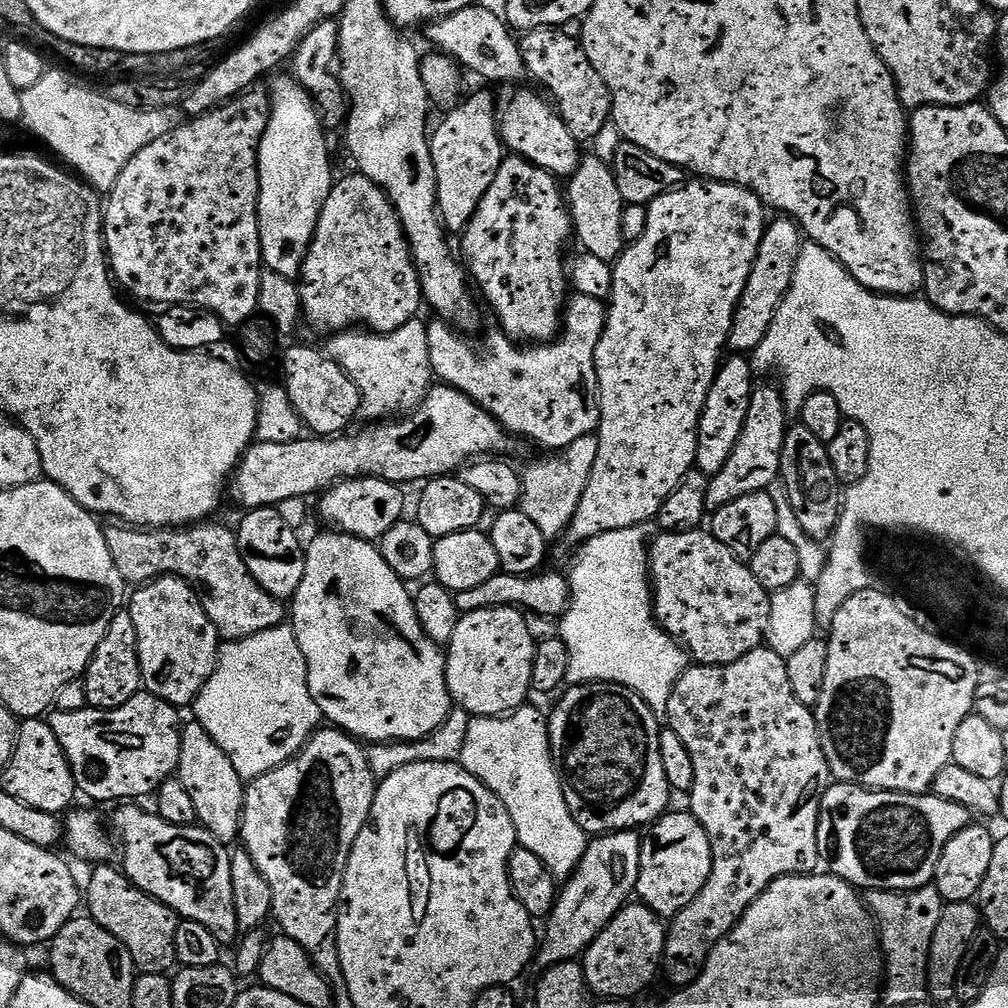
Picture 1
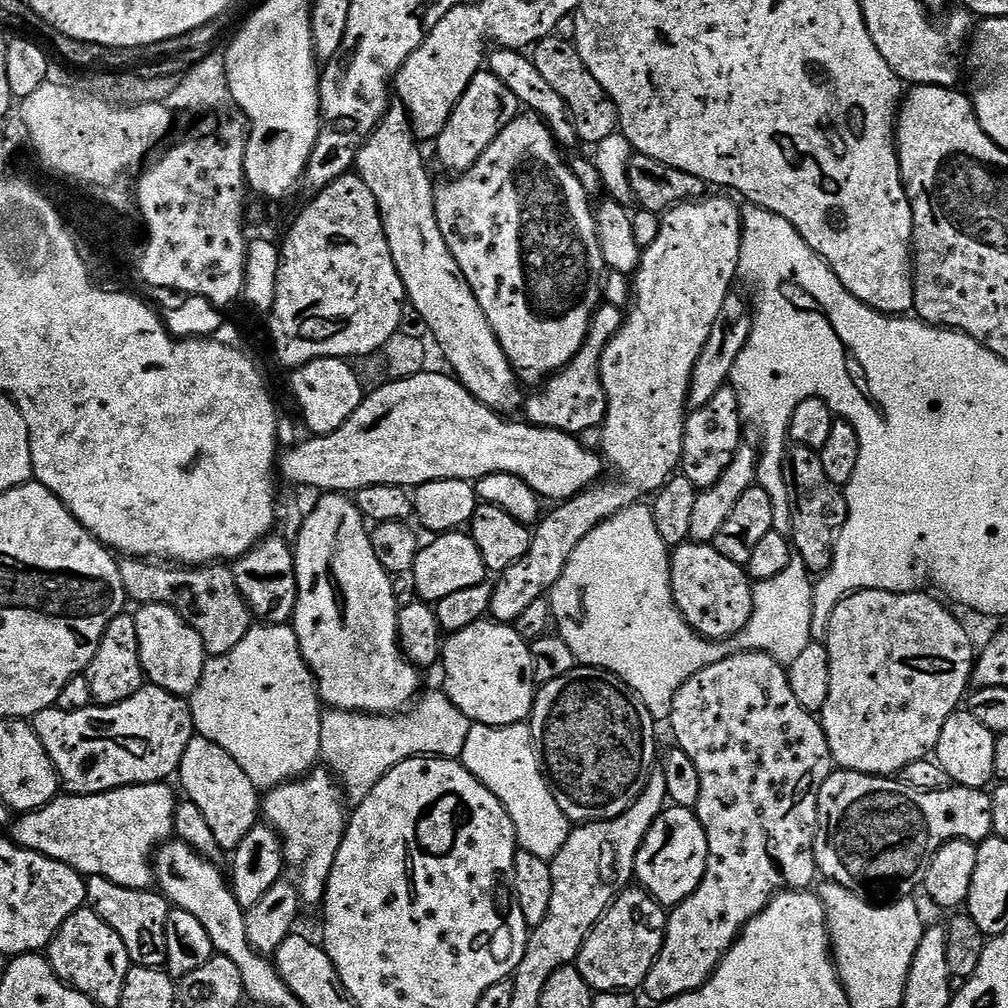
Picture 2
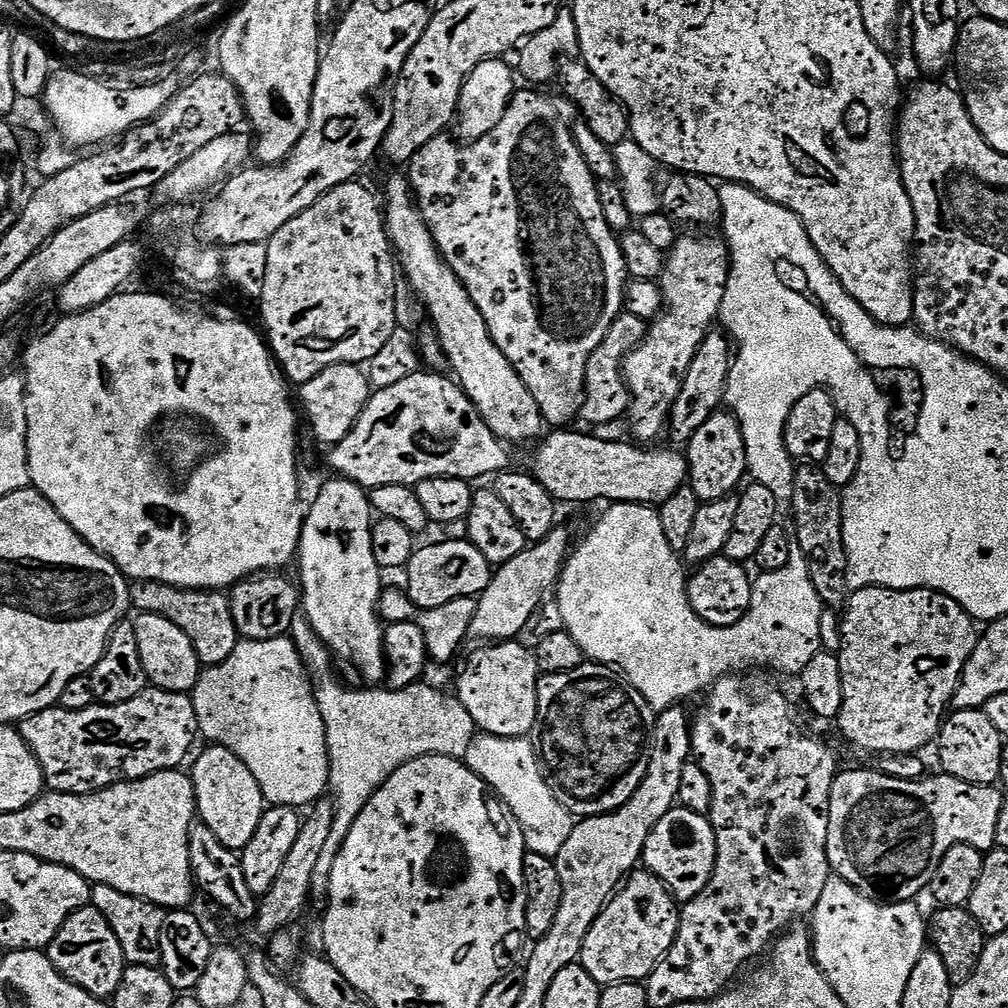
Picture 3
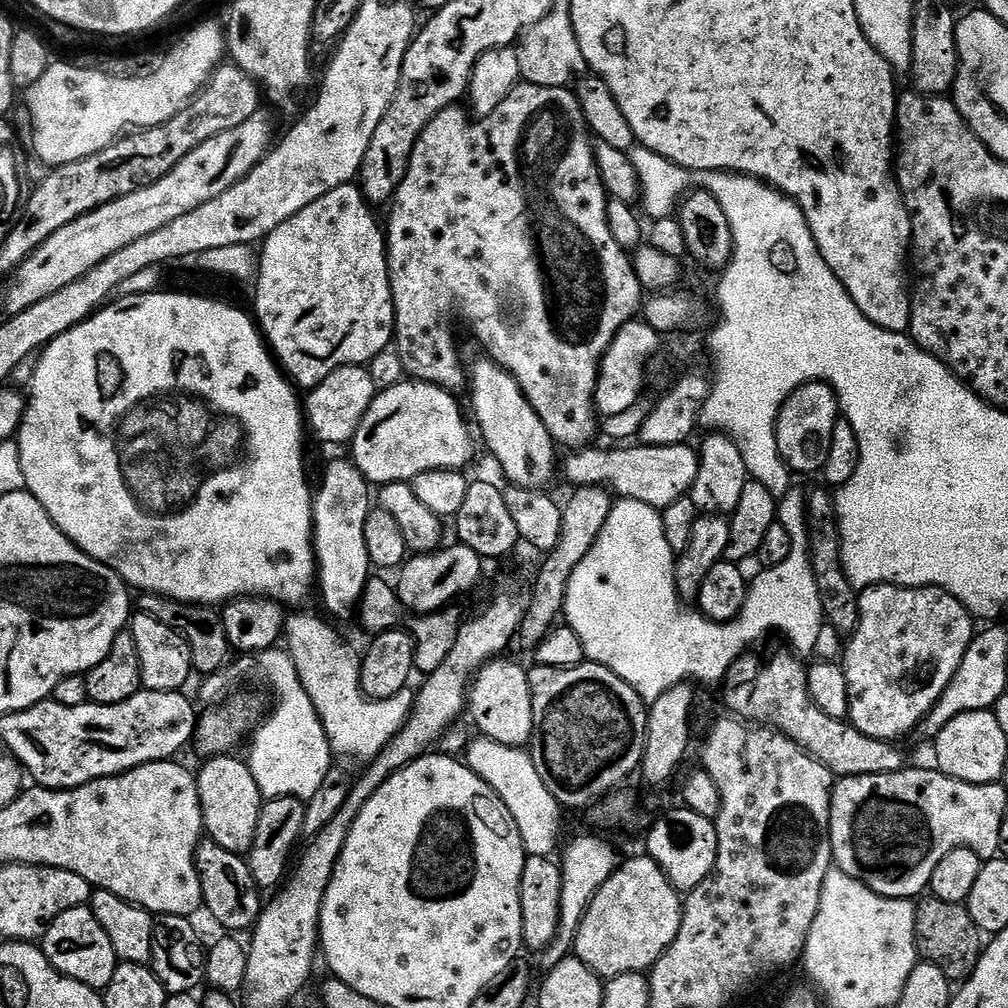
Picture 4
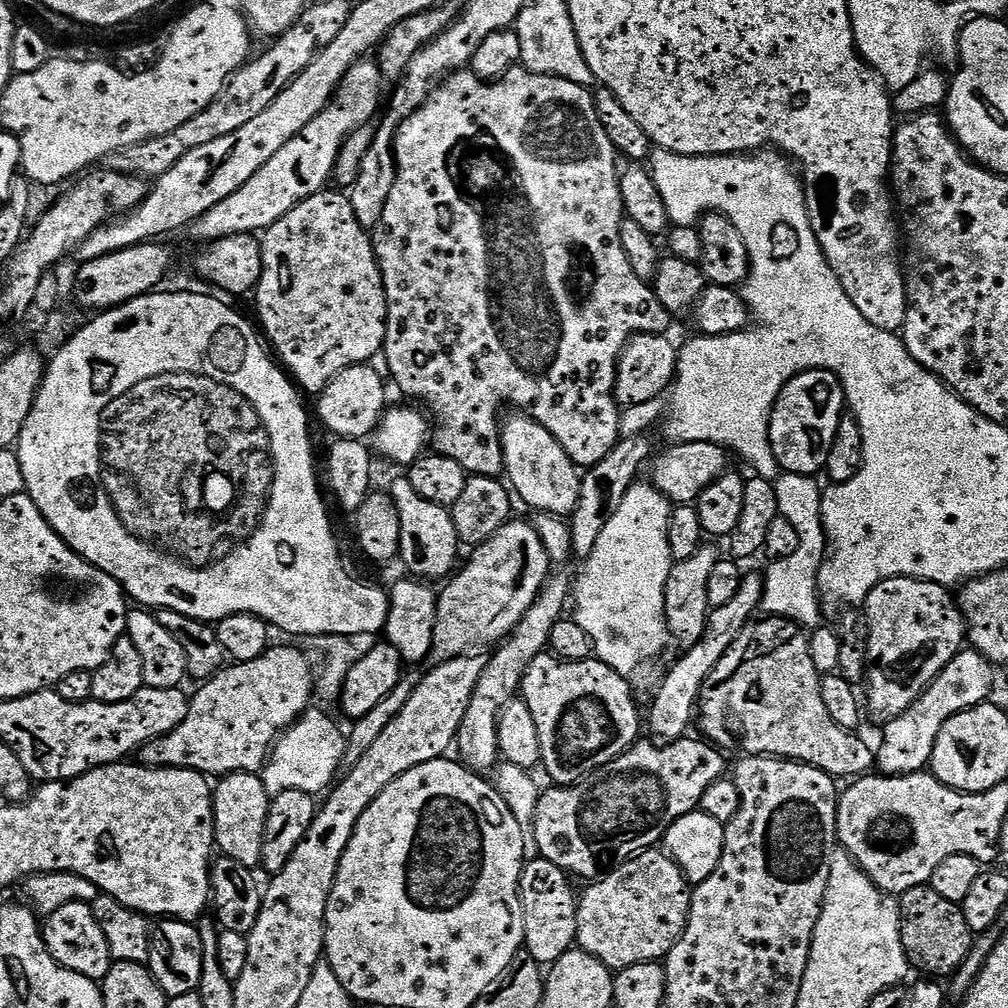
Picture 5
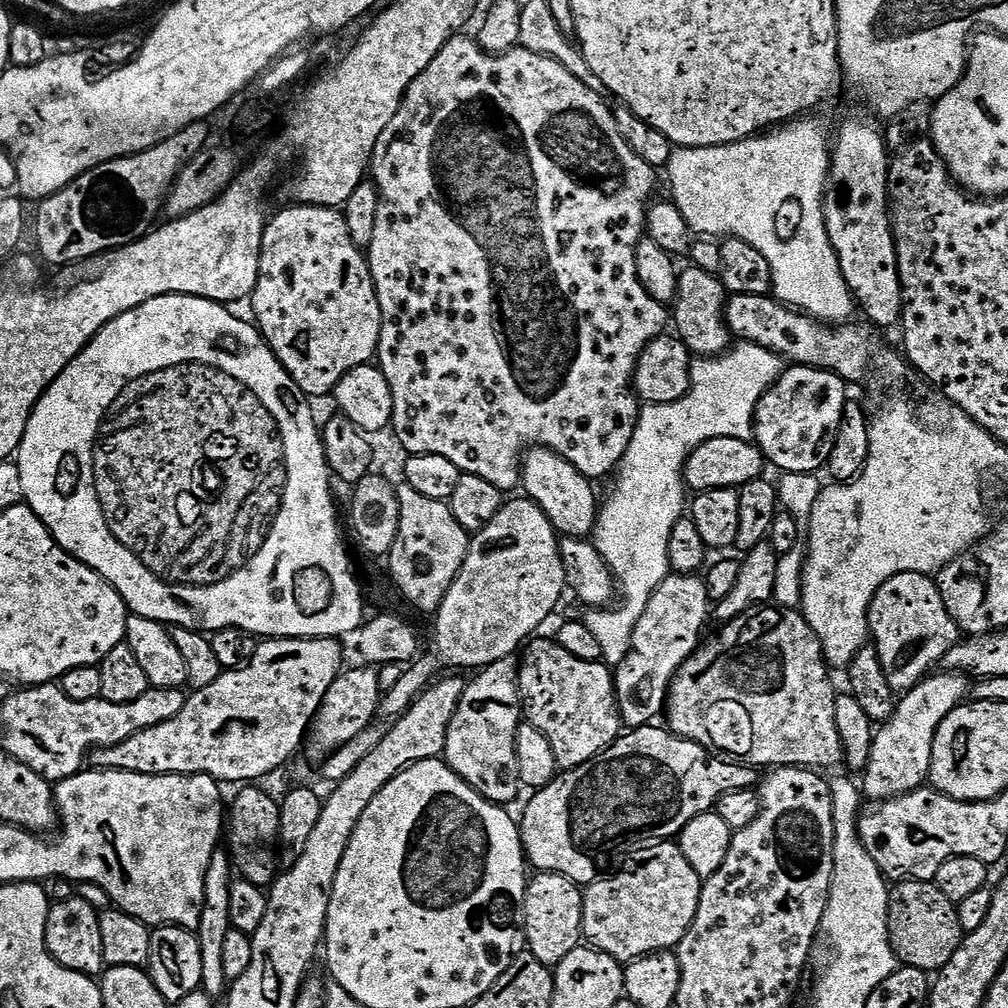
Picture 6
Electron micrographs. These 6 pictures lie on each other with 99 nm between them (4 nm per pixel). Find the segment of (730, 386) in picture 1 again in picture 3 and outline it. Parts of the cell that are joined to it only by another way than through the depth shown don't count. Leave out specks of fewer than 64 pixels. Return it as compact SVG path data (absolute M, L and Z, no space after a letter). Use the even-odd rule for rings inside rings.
M727 410L716 411L713 416L706 418L706 422L702 422L702 426L698 426L698 430L694 430L694 434L686 442L686 455L687 487L694 490L701 504L718 502L718 498L733 495L748 476L746 442L742 442L740 423Z

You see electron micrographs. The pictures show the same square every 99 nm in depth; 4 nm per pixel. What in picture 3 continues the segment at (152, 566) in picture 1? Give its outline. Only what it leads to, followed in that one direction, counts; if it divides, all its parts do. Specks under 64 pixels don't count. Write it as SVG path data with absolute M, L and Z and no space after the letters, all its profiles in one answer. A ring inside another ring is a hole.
M145 580L131 585L130 604L137 613L158 614L166 618L166 622L174 622L174 626L178 626L178 630L190 638L201 665L226 662L226 658L234 654L234 646L241 641L234 626L234 614L230 614L230 602L223 591L175 588L169 584L160 584L157 580Z

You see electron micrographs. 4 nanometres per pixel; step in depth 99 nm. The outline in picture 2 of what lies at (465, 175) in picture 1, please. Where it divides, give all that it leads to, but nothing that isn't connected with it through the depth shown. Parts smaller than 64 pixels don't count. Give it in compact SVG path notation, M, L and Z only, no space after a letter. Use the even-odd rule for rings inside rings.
M481 70L474 74L470 86L466 86L466 94L462 94L460 101L454 106L442 134L434 141L436 152L440 160L449 168L449 173L463 174L469 172L476 162L502 134L502 130L518 115L521 115L522 105L519 98L502 80L489 70Z

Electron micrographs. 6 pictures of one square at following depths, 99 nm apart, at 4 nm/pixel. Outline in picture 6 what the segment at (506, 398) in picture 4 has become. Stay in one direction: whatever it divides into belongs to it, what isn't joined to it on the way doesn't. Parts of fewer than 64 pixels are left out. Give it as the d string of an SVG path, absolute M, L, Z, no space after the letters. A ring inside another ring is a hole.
M530 448L522 461L522 492L533 500L550 518L553 528L561 537L578 536L588 538L595 533L598 515L598 499L593 481L583 476L566 458L549 448Z

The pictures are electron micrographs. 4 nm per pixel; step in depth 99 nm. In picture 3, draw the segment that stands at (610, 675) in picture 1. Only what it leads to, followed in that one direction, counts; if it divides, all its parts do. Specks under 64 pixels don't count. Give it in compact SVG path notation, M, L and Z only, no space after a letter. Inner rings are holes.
M619 502L605 508L608 509L605 510L604 517L589 530L588 537L580 544L580 549L577 552L575 549L569 555L568 562L565 564L563 572L560 573L558 587L554 592L554 597L556 596L557 602L560 603L560 620L564 623L561 624L563 631L568 632L570 638L574 638L574 642L578 642L584 655L586 656L590 652L604 652L604 648L608 648L608 652L612 652L612 648L620 648L620 652L644 652L644 648L648 648L648 652L652 652L652 656L656 656L656 648L660 648L660 660L652 660L652 664L660 664L660 668L640 668L640 664L620 664L615 669L623 679L632 685L634 690L638 690L638 694L642 694L642 698L646 698L646 702L654 710L675 707L684 702L680 700L690 699L695 692L703 693L724 676L755 669L756 666L752 663L752 632L748 632L748 620L740 620L740 628L735 628L735 626L719 628L698 618L698 614L690 606L686 572L684 576L686 568L678 553L666 542L666 534L662 530L659 511L647 504L621 504Z

